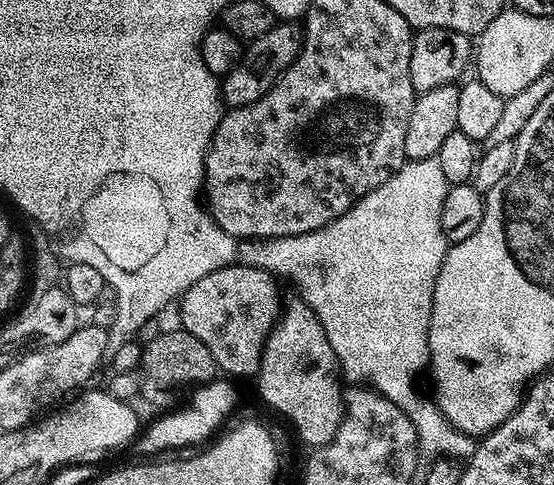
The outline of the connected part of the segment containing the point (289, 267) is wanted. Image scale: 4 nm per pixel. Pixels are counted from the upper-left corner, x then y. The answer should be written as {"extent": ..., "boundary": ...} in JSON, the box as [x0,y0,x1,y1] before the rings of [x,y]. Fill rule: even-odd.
{"extent":[272,156,474,450],"boundary":[[[435,156],[422,158],[421,160],[408,160],[389,180],[382,182],[382,186],[370,190],[370,194],[363,196],[351,210],[346,214],[342,214],[342,218],[334,218],[334,222],[330,222],[313,232],[289,236],[287,239],[277,239],[275,244],[280,252],[276,252],[272,256],[273,262],[276,263],[276,268],[274,267],[275,275],[280,278],[289,276],[292,279],[293,286],[300,291],[297,292],[299,299],[305,300],[310,306],[310,310],[314,310],[318,322],[322,322],[322,330],[326,334],[326,342],[330,342],[330,350],[334,350],[336,363],[343,379],[345,381],[352,380],[348,382],[356,386],[370,385],[378,394],[390,398],[390,402],[394,402],[394,406],[398,406],[398,410],[402,410],[402,414],[406,414],[406,418],[410,418],[410,422],[416,427],[417,441],[428,450],[441,450],[440,448],[465,448],[465,450],[468,450],[474,444],[473,437],[465,436],[463,432],[459,432],[457,428],[452,427],[444,415],[440,413],[440,408],[437,406],[435,399],[427,391],[424,393],[420,389],[420,375],[423,372],[425,375],[426,369],[429,367],[428,331],[430,330],[430,318],[432,317],[434,286],[436,285],[436,279],[440,273],[444,256],[450,247],[448,239],[442,234],[442,226],[440,225],[442,202],[446,198],[449,187],[450,185],[446,182],[446,174],[442,174],[442,166],[438,166]]]}

